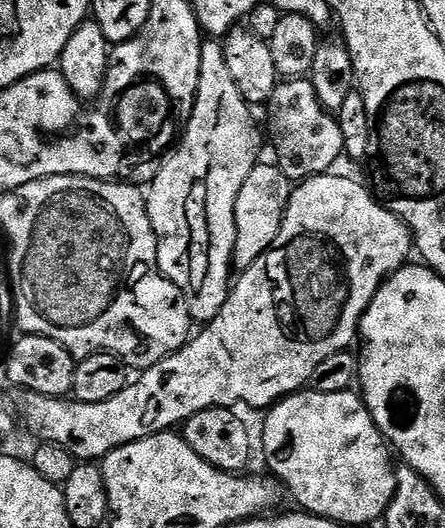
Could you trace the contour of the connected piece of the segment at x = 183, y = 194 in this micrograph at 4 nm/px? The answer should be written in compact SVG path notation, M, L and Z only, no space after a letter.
M204 42L199 88L187 130L171 153L175 155L168 154L162 160L163 168L145 195L149 221L159 238L161 273L183 291L191 318L199 325L213 322L221 313L233 286L237 193L260 162L261 156L255 151L265 147L264 132L255 124L251 111L252 104L241 97L241 89L225 65L222 42Z

